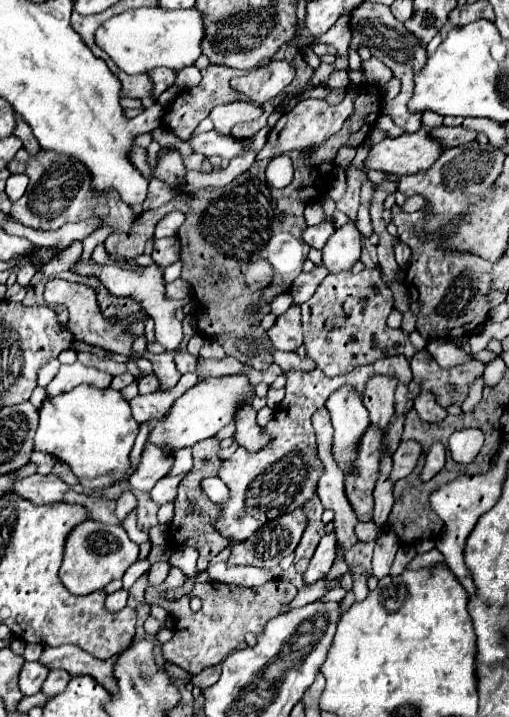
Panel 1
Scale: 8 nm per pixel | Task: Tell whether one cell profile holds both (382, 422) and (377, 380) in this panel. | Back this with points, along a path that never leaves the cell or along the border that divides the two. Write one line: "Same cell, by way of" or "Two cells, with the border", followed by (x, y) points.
Same cell, by way of (383, 420)

